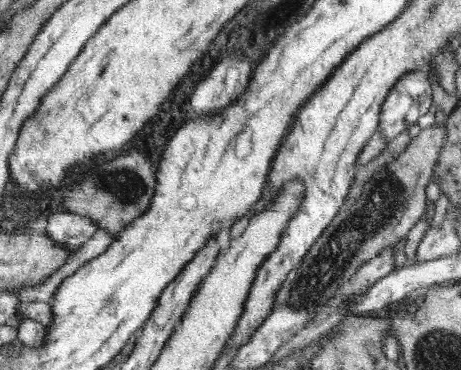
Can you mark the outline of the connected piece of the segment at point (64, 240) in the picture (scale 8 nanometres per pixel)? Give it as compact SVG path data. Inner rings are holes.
M64 211L48 216L45 234L53 238L53 242L61 242L69 250L76 251L93 236L98 228L93 218Z

